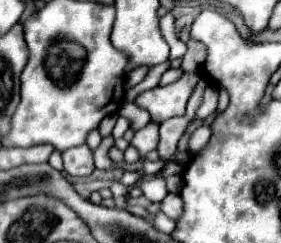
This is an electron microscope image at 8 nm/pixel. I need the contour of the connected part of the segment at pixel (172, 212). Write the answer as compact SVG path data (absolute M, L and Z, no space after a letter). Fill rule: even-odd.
M168 194L164 200L162 200L162 212L166 216L170 216L172 220L178 220L182 216L182 210L184 210L184 204L182 204L182 198L180 194Z

